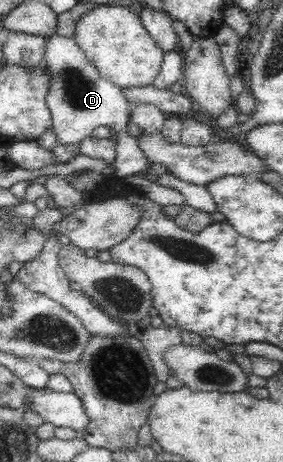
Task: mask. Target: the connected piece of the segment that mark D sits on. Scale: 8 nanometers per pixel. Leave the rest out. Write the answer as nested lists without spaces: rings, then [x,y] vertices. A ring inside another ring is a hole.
[[[56,33],[47,37],[44,54],[47,79],[50,85],[47,90],[46,104],[50,112],[50,124],[55,133],[57,144],[61,146],[77,146],[81,140],[93,134],[97,127],[113,126],[118,137],[115,147],[116,160],[114,162],[115,177],[133,176],[146,166],[152,165],[146,161],[137,146],[137,138],[126,134],[126,127],[131,124],[127,114],[130,113],[121,87],[105,80],[100,76],[97,68],[87,59],[87,55],[75,42],[73,37],[60,36]]]

